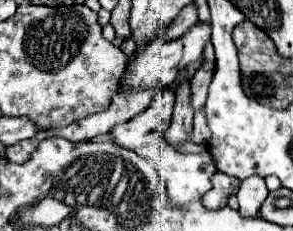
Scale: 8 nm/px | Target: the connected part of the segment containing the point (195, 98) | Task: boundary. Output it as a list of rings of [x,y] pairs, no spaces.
[[[203,62],[199,66],[199,70],[197,70],[197,74],[191,80],[191,106],[193,106],[195,112],[203,108],[203,102],[205,102],[205,96],[207,96],[207,86],[211,82],[213,68],[215,68],[215,64]]]

